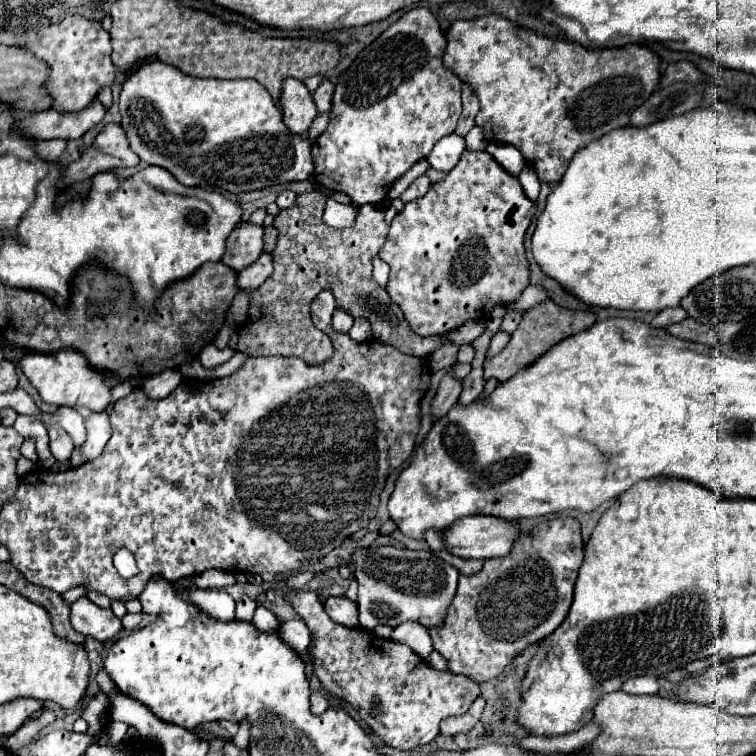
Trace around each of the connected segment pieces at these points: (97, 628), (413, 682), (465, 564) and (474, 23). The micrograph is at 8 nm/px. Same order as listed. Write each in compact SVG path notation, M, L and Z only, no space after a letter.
M85 596L71 604L71 624L83 636L91 636L99 642L107 642L123 630L121 620L111 610L93 604Z
M313 592L289 596L293 608L311 630L309 660L323 692L349 702L361 720L381 740L397 750L413 750L429 744L439 734L439 722L449 716L461 716L479 696L479 684L463 674L433 670L409 646L377 638L363 628L347 628L333 622Z
M446 551L432 552L438 558L445 560L445 562L451 562L451 566L455 566L461 574L477 574L481 568L483 568L483 560L474 560L469 558L459 558L459 556L454 556Z
M483 16L475 20L459 20L447 32L447 48L443 64L467 82L479 96L481 110L475 118L483 128L487 142L505 142L517 146L527 164L537 172L539 182L557 184L577 148L587 146L599 136L629 124L629 116L659 86L659 58L647 46L623 46L605 50L585 50L583 46L551 40L535 32L523 30L501 16Z

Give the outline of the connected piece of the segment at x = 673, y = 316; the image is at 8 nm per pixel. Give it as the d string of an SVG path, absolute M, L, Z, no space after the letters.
M677 306L677 308L665 308L665 310L661 310L655 316L655 320L651 322L651 326L655 326L655 328L667 328L667 326L671 326L675 322L683 322L685 318L687 318L687 312L681 306Z

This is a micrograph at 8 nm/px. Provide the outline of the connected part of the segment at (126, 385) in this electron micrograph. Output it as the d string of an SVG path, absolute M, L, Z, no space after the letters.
M121 381L115 387L112 388L112 403L115 403L121 398L129 395L133 390L133 386L130 381Z

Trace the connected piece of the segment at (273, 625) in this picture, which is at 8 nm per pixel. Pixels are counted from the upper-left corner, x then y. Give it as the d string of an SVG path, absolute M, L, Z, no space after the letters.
M259 606L257 610L255 610L255 616L253 616L253 626L257 626L257 630L261 630L261 632L277 632L277 628L279 628L279 622L277 622L277 618L267 610L267 608L263 608L263 606Z

